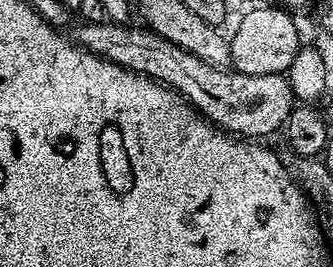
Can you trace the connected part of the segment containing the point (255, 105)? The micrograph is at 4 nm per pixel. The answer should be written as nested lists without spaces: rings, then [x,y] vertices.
[[[112,21],[78,24],[72,33],[73,41],[96,56],[120,64],[126,70],[144,74],[171,90],[177,90],[199,115],[205,116],[220,130],[246,140],[266,138],[287,125],[296,99],[290,79],[285,73],[240,74],[231,69],[212,66],[178,47],[171,39],[161,38],[141,25],[119,24]]]

